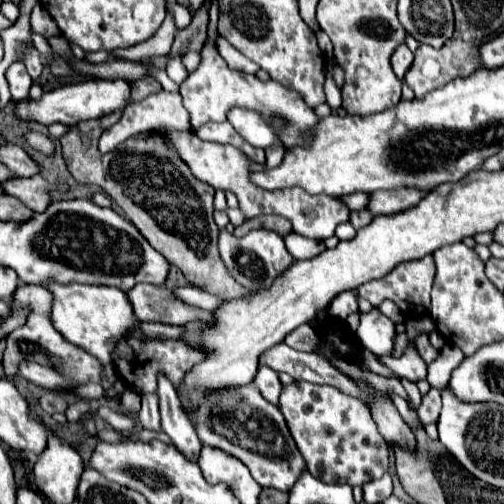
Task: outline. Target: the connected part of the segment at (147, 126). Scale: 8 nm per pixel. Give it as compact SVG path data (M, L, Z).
M161 91L161 93L155 93L155 95L149 95L147 99L143 101L137 101L137 103L131 103L125 111L123 111L123 117L113 125L109 127L101 139L99 139L99 151L101 153L109 153L113 151L119 143L123 143L127 137L133 137L133 135L139 135L143 131L155 131L155 129L181 129L181 131L191 131L189 129L189 113L187 109L183 107L181 103L181 95L179 93L169 93L169 91Z

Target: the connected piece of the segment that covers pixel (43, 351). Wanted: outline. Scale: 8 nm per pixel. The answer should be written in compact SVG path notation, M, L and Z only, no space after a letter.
M43 285L17 287L17 291L13 295L13 307L15 309L29 309L29 313L27 313L25 325L17 327L7 337L7 349L3 355L5 373L15 375L17 373L17 361L21 357L25 357L25 359L37 361L41 365L57 365L57 369L61 369L61 373L65 373L65 377L73 377L79 385L101 383L103 365L91 353L77 349L77 345L69 345L69 341L65 341L65 337L61 337L61 333L57 333L57 329L53 329L53 323L49 323L51 305L53 305L53 293L49 293L47 287L43 287Z

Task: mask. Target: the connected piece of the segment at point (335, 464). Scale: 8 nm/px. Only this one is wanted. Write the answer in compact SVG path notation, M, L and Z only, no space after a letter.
M295 381L283 387L279 409L303 459L307 461L309 473L317 479L355 487L379 479L387 471L389 445L379 435L369 409L359 399L341 393L331 385Z

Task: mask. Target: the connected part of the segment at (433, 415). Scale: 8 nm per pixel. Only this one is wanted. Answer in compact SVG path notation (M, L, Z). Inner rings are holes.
M431 389L425 397L423 397L423 403L421 407L417 409L423 425L429 425L429 423L435 423L439 413L441 413L441 391L439 389Z

